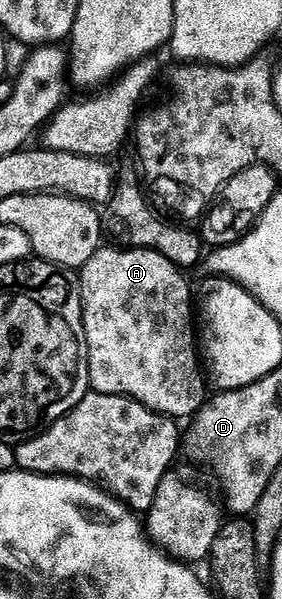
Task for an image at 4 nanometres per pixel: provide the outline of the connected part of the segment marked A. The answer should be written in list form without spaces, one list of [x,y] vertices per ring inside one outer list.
[[[103,246],[98,249],[91,260],[80,269],[80,279],[82,281],[82,321],[86,331],[86,341],[88,342],[88,358],[90,359],[90,386],[95,392],[103,392],[109,396],[128,396],[131,400],[140,402],[153,412],[158,412],[162,416],[171,418],[193,417],[202,409],[202,405],[208,399],[208,380],[204,375],[203,365],[200,363],[200,348],[196,343],[196,308],[192,303],[192,288],[185,280],[183,269],[176,265],[164,254],[156,254],[152,250],[143,248],[123,248],[121,246]]]

